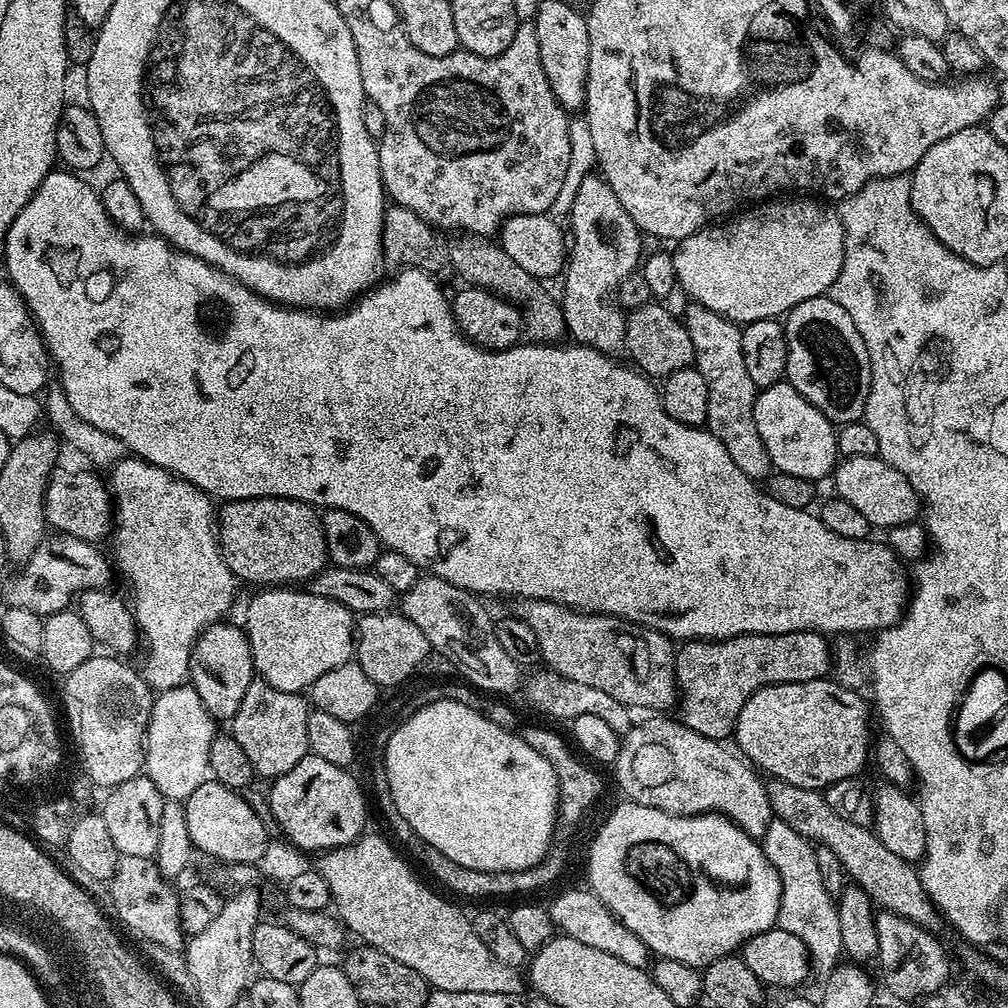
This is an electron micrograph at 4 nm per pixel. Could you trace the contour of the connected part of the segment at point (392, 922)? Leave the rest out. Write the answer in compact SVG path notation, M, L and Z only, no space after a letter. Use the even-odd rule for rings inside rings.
M365 834L354 843L344 848L331 848L328 852L319 853L315 871L326 878L326 886L332 894L332 904L338 913L345 929L356 936L361 936L363 943L370 948L390 954L402 966L418 970L422 978L437 992L469 992L470 994L506 994L517 998L526 992L526 980L521 969L506 966L506 962L494 958L490 949L478 938L472 929L469 913L464 913L451 899L443 900L435 887L427 888L416 877L416 872L392 849L391 839L383 840L380 836Z

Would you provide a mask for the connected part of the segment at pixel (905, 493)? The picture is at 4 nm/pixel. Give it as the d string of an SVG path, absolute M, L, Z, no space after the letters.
M863 456L857 460L844 458L835 469L836 488L839 499L848 500L850 506L858 506L861 514L866 514L866 522L870 526L884 524L911 524L922 512L922 501L918 493L912 491L902 473L889 468L885 460Z

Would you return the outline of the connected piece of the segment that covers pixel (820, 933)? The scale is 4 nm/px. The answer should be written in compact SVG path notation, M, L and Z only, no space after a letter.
M775 818L770 822L770 826L766 826L762 847L766 858L774 866L782 882L778 926L802 938L810 957L811 967L815 971L817 968L821 974L831 972L841 963L844 947L842 934L838 930L836 900L822 882L822 870L816 861L816 848L811 840L798 834L798 830Z

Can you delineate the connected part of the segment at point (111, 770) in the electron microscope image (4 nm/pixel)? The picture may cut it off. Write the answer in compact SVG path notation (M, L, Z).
M93 654L78 670L63 677L64 712L84 763L83 775L103 790L130 782L130 778L141 775L144 768L154 692L137 669L135 672L124 663L128 662L112 654Z

